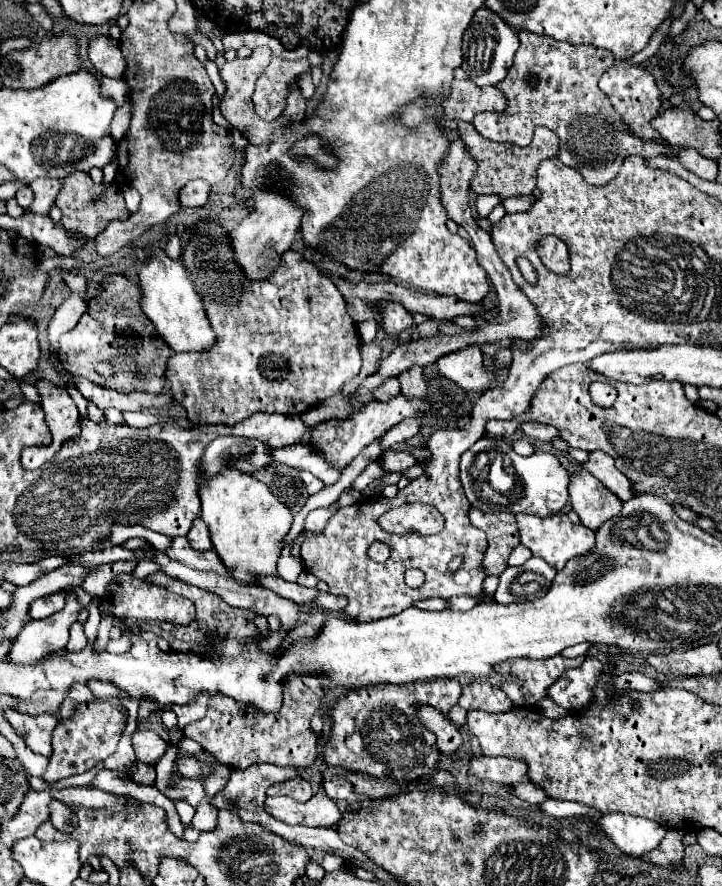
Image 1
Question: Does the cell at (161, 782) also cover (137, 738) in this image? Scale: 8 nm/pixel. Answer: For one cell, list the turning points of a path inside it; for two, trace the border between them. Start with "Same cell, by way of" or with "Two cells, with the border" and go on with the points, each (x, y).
Two cells, with the border (154, 766), (163, 758), (167, 750), (169, 749), (169, 746), (171, 745), (172, 741)

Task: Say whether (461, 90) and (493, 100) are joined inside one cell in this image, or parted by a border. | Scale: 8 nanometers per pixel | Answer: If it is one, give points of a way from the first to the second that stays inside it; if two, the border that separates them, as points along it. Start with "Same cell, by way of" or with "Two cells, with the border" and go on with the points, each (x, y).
Same cell, by way of (484, 104)

